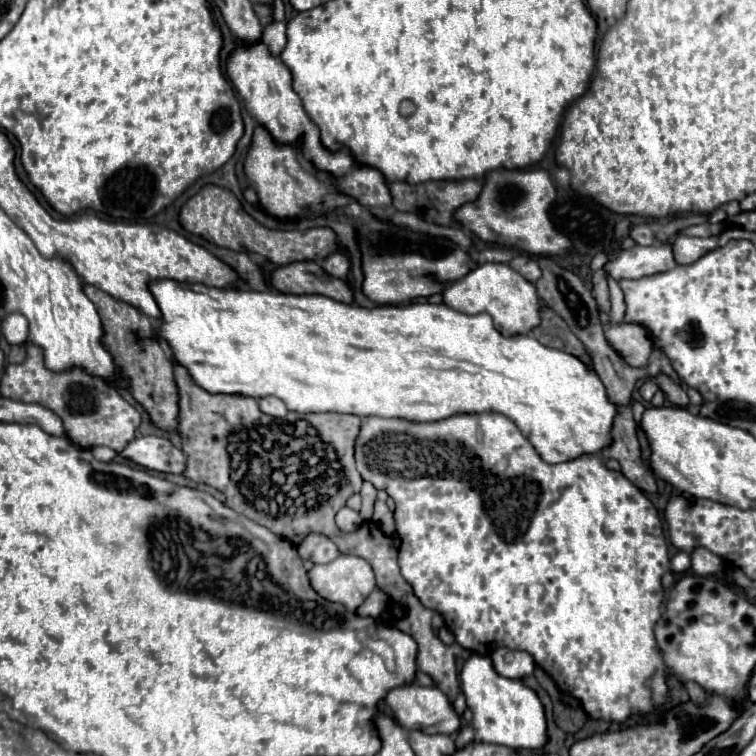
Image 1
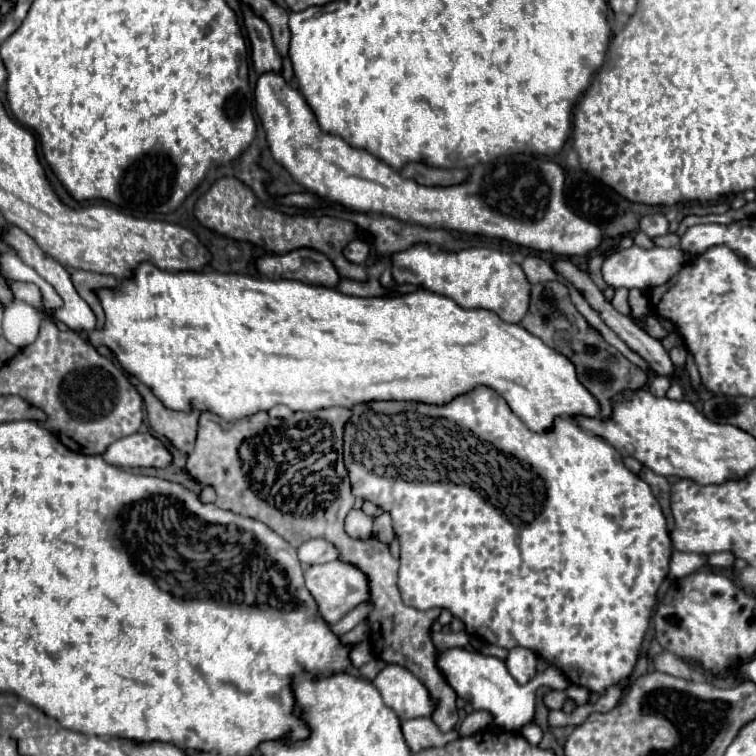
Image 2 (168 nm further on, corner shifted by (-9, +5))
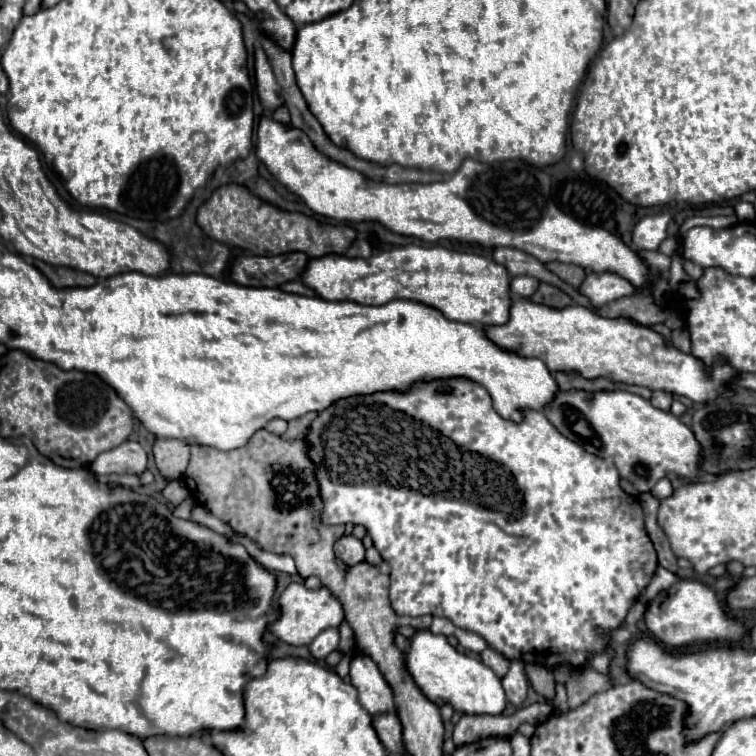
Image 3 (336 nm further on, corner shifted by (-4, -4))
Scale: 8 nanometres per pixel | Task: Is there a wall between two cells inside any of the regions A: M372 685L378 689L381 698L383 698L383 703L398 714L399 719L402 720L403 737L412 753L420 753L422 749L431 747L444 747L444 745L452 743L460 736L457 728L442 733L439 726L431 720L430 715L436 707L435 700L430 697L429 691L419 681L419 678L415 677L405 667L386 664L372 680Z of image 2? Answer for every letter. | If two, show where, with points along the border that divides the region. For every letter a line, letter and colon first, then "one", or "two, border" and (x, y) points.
A: two, border (429, 717), (414, 716), (402, 720)

